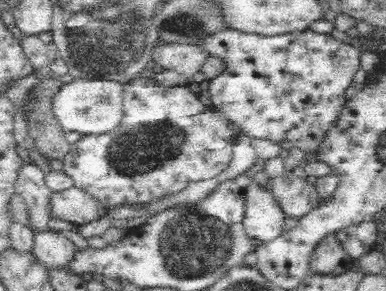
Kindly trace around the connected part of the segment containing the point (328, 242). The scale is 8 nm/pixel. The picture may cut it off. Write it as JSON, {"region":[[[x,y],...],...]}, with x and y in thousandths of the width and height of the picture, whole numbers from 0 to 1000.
{"region":[[[868,804],[845,808],[811,859],[801,890],[801,938],[883,945],[909,924],[909,883],[883,849]]]}

